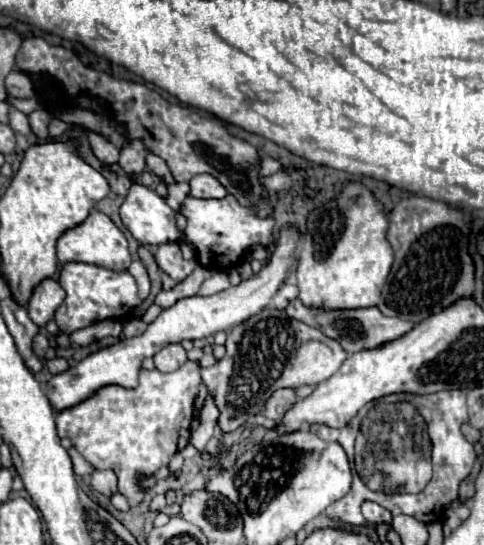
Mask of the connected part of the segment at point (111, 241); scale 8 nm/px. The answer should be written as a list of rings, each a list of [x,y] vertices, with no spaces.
[[[92,210],[90,216],[66,230],[60,238],[58,238],[58,260],[60,264],[66,264],[66,262],[88,262],[88,264],[96,264],[96,266],[102,266],[102,268],[110,268],[110,270],[116,270],[116,272],[124,272],[128,270],[132,258],[130,258],[129,244],[126,242],[125,235],[118,230],[118,226],[102,212],[98,210]]]

